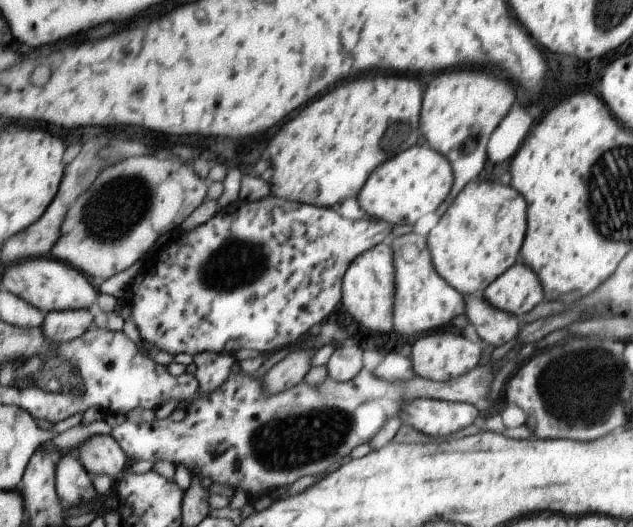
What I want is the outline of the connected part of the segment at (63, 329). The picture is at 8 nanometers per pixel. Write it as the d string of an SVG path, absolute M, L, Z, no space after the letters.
M89 309L52 311L47 314L42 331L46 338L62 344L81 337L92 322L95 316Z

